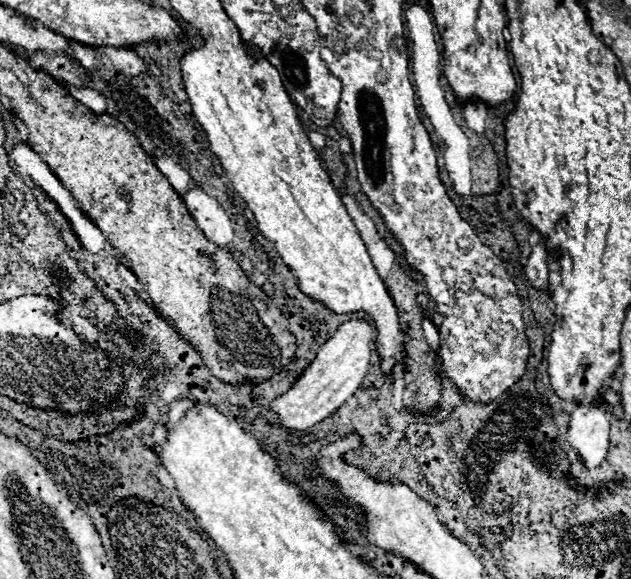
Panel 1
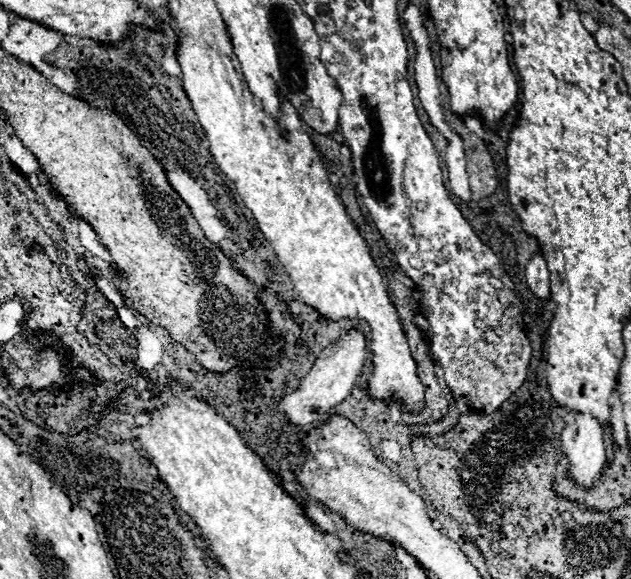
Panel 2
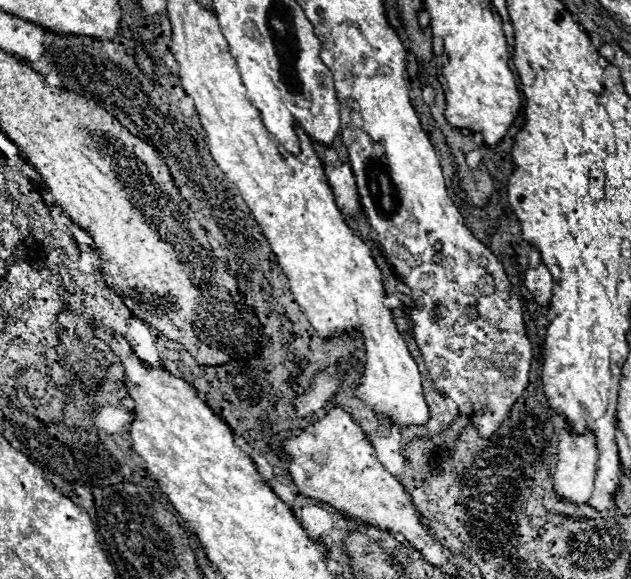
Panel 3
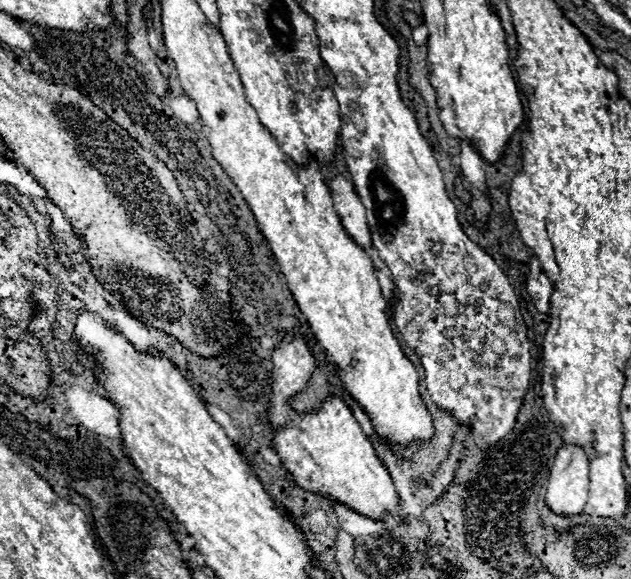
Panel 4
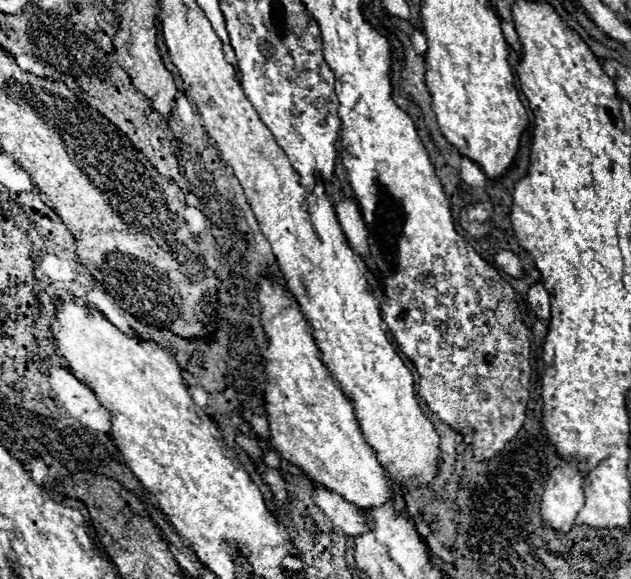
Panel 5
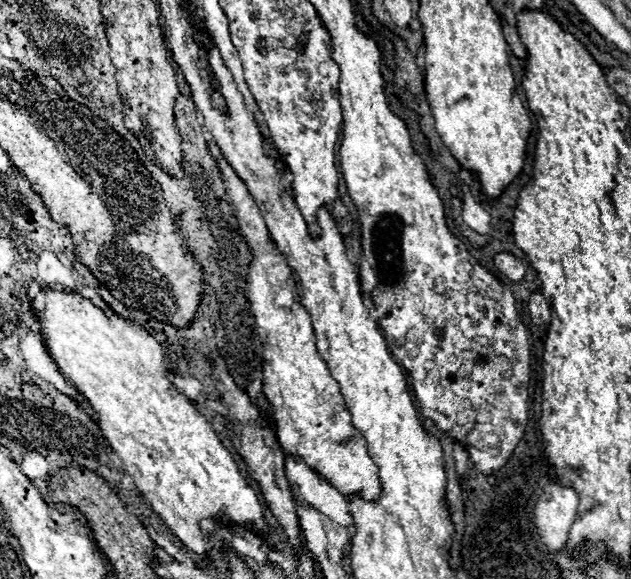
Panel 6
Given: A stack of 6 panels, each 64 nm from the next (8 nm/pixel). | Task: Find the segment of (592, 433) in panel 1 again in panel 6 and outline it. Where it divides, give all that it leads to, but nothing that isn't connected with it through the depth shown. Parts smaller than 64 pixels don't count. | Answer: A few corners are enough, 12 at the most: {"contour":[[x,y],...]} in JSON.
{"contour":[[548,484],[534,526],[548,552],[566,546],[578,510],[572,488]]}

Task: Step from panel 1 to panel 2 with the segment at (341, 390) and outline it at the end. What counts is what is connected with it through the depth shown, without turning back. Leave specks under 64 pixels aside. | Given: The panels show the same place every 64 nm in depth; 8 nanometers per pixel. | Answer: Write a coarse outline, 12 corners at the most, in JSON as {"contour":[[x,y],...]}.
{"contour":[[350,330],[318,356],[280,410],[296,426],[350,394],[366,360]]}

